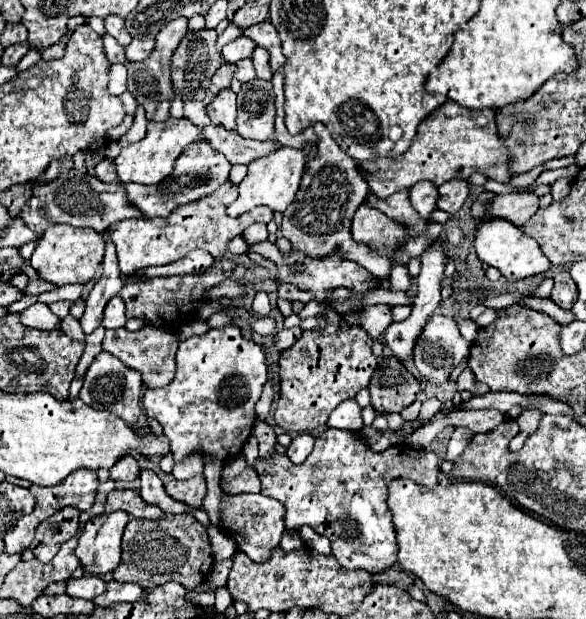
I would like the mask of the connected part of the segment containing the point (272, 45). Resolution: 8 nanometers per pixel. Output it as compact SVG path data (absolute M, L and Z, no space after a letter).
M266 19L262 23L256 23L252 27L244 29L244 35L250 37L256 45L264 47L270 53L270 65L276 71L278 67L284 65L284 53L282 53L282 43L280 43L280 35L276 35L276 29L272 27L272 23Z

